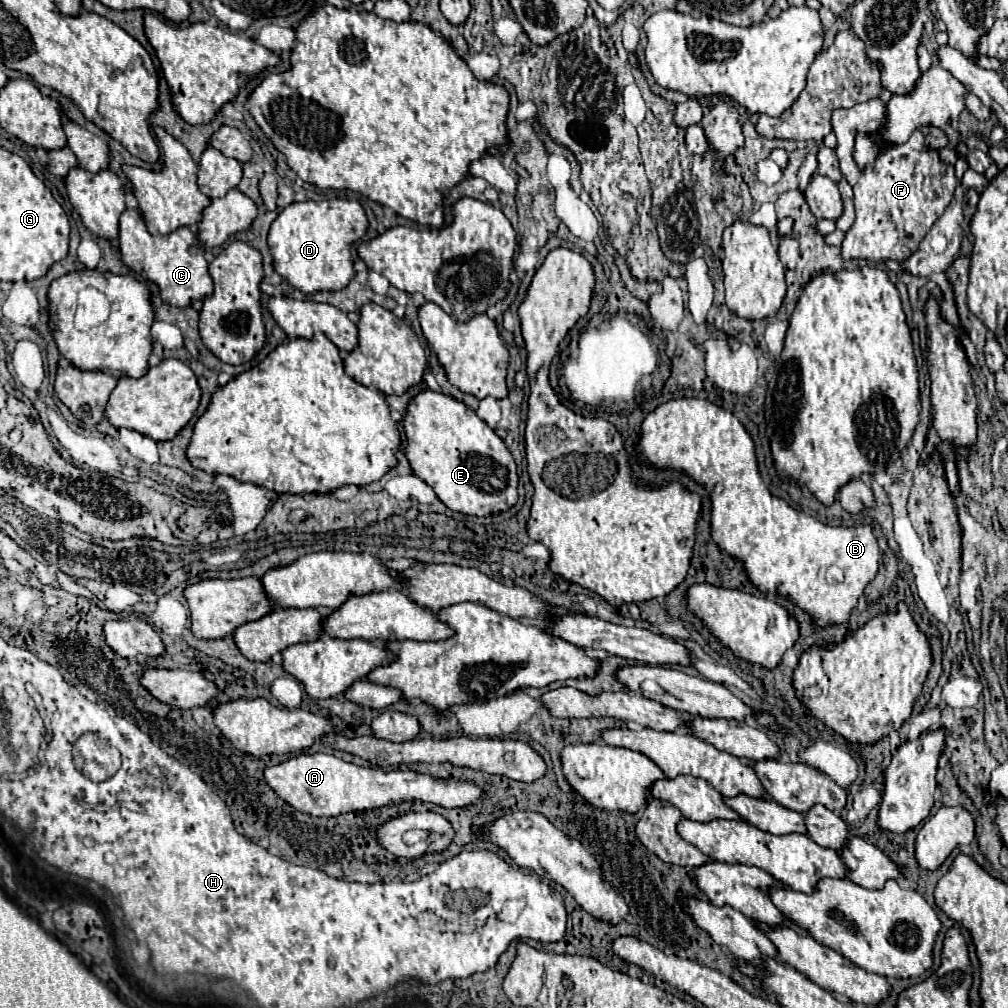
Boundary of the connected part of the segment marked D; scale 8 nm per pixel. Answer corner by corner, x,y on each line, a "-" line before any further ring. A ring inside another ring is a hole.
323,200
323,202
293,202
283,208
271,224
267,244
273,254
275,270
303,294
337,292
347,288
355,278
351,260
351,246
369,230
365,210
351,200

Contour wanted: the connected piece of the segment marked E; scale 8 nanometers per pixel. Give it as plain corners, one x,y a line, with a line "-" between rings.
423,390
409,402
403,428
413,472
435,490
447,508
471,516
491,516
517,504
519,476
515,460
505,442
475,410
451,396

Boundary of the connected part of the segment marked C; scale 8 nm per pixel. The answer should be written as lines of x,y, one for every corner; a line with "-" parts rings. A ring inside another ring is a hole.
125,210
119,218
119,252
121,260
131,270
159,286
161,298
167,304
189,306
213,294
213,278
209,278
209,262
205,260
203,244
197,238
197,232
193,232
189,226
167,236
153,236
149,234
145,218
139,210

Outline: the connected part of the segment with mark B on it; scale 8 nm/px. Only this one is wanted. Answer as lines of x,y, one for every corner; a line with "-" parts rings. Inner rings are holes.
703,398
669,400
645,416
643,436
637,444
637,452
645,464
653,464
657,468
685,470
693,480
701,482
709,490
713,490
715,484
723,486
723,492
713,496
713,540
719,544
721,550
745,562
749,580
759,590
789,596
797,602
799,608
807,610
819,626
849,620
849,614
857,606
859,596
863,594
865,586
875,578
879,568
879,544
873,534
873,528
869,524
853,528
833,528
815,520
809,514
791,508
783,498
773,496
759,474
753,436
733,412

